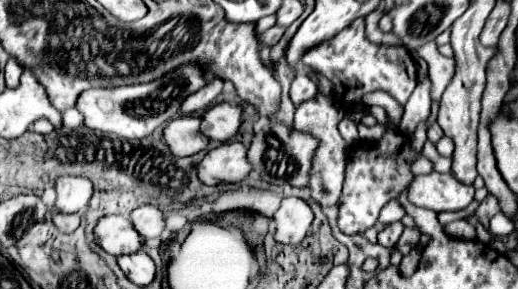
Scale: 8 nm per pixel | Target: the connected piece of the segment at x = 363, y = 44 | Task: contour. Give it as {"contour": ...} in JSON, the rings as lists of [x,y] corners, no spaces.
{"contour":[[[354,19],[344,31],[340,31],[334,39],[328,39],[302,55],[302,63],[310,65],[324,77],[334,83],[334,95],[342,95],[346,107],[354,107],[364,93],[370,91],[388,91],[394,95],[402,105],[408,101],[410,93],[416,87],[416,61],[402,47],[388,47],[370,43],[364,35],[364,19]]]}

